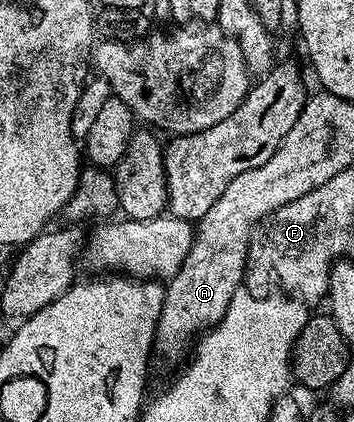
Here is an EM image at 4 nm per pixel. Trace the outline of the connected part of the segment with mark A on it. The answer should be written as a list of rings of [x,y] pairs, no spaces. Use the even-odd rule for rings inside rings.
[[[306,103],[275,155],[260,167],[238,175],[198,222],[192,250],[177,275],[165,286],[165,305],[155,337],[158,355],[178,358],[186,347],[189,348],[190,339],[196,333],[208,331],[222,321],[232,299],[243,286],[242,279],[245,280],[248,271],[250,241],[257,224],[280,207],[323,186],[338,170],[334,157],[326,153],[326,117],[314,113]]]

